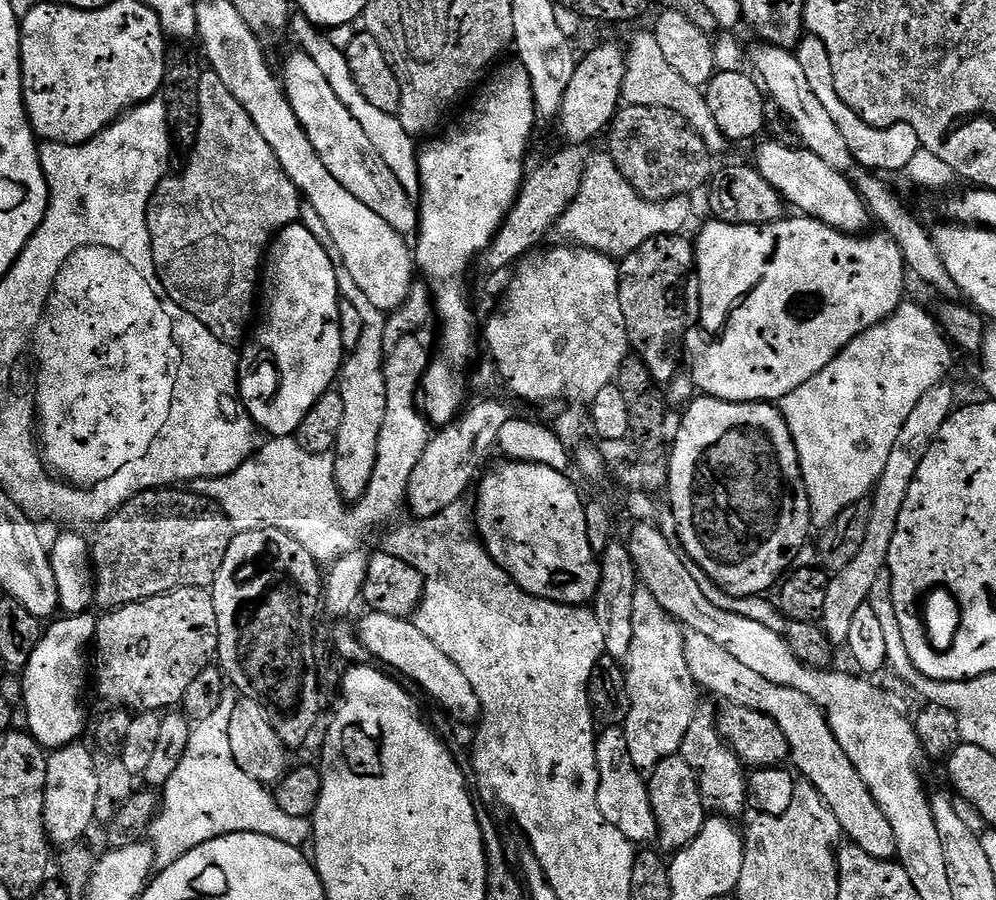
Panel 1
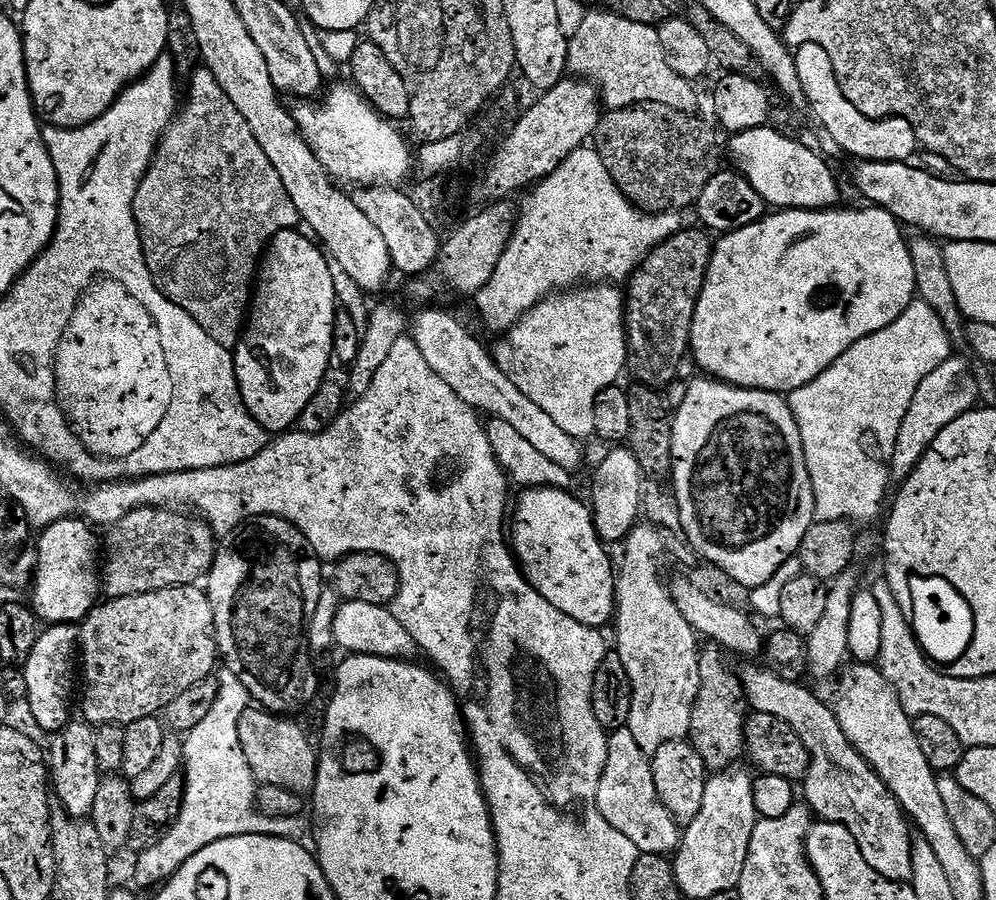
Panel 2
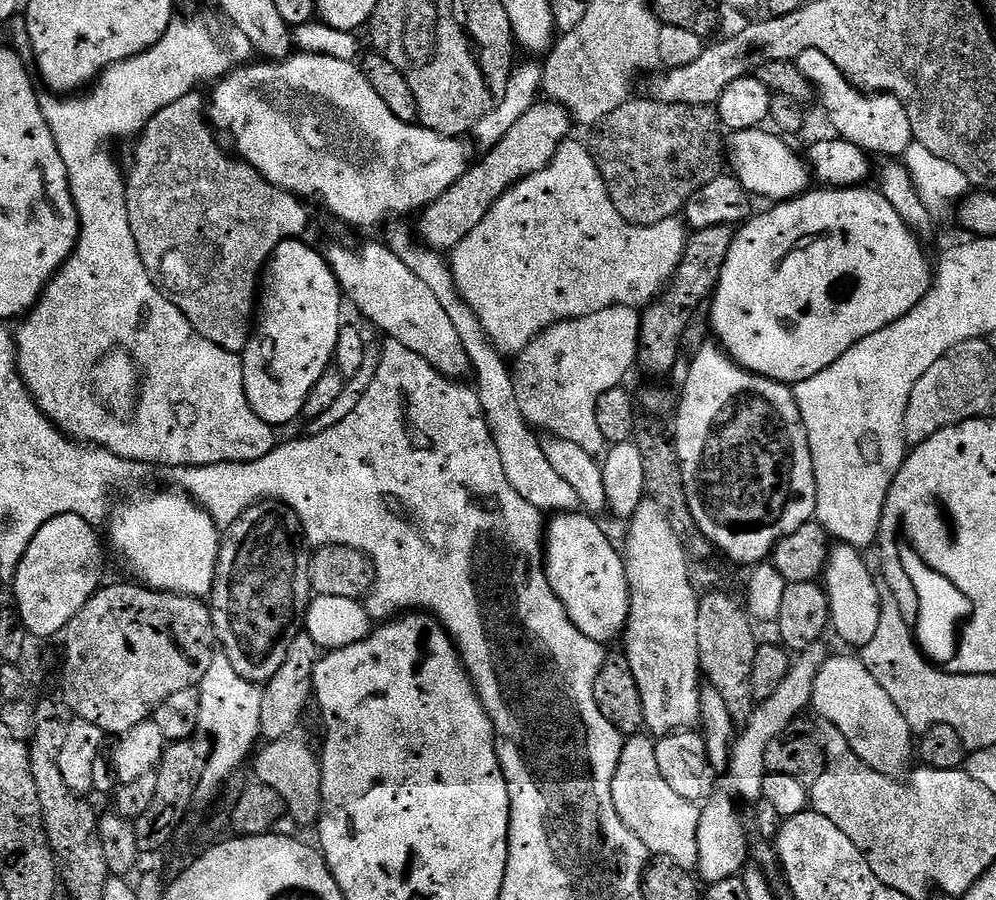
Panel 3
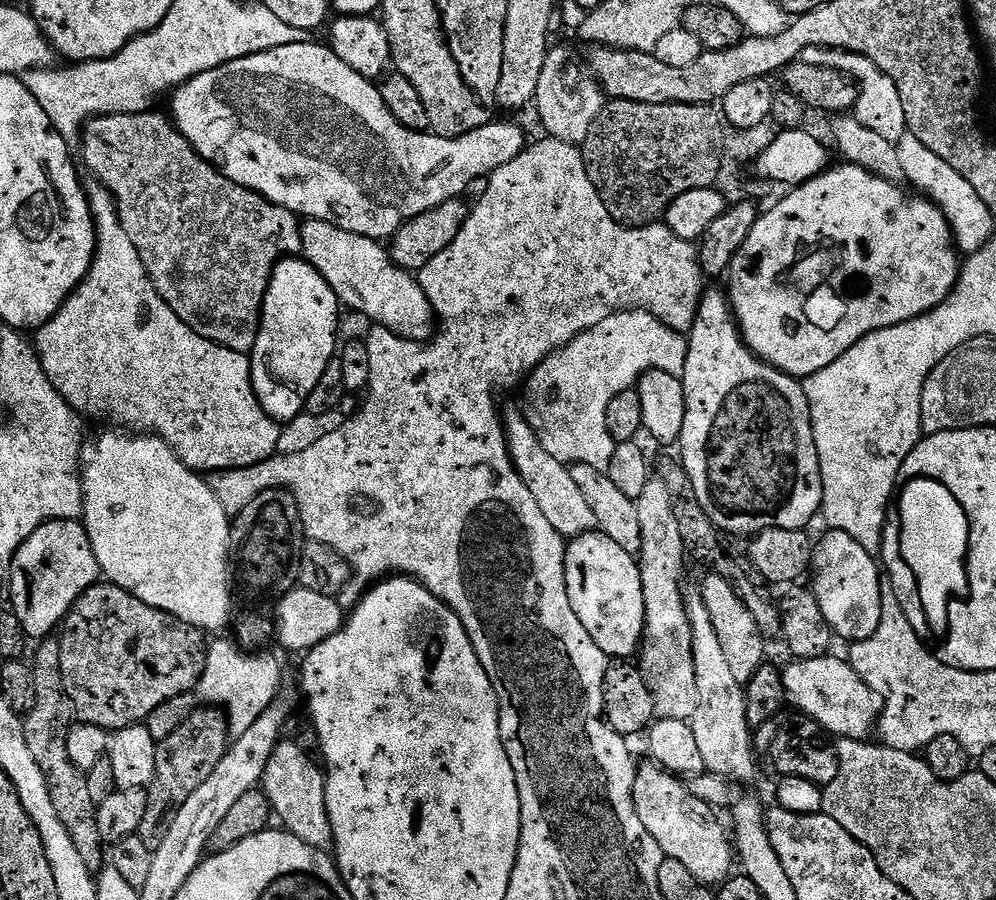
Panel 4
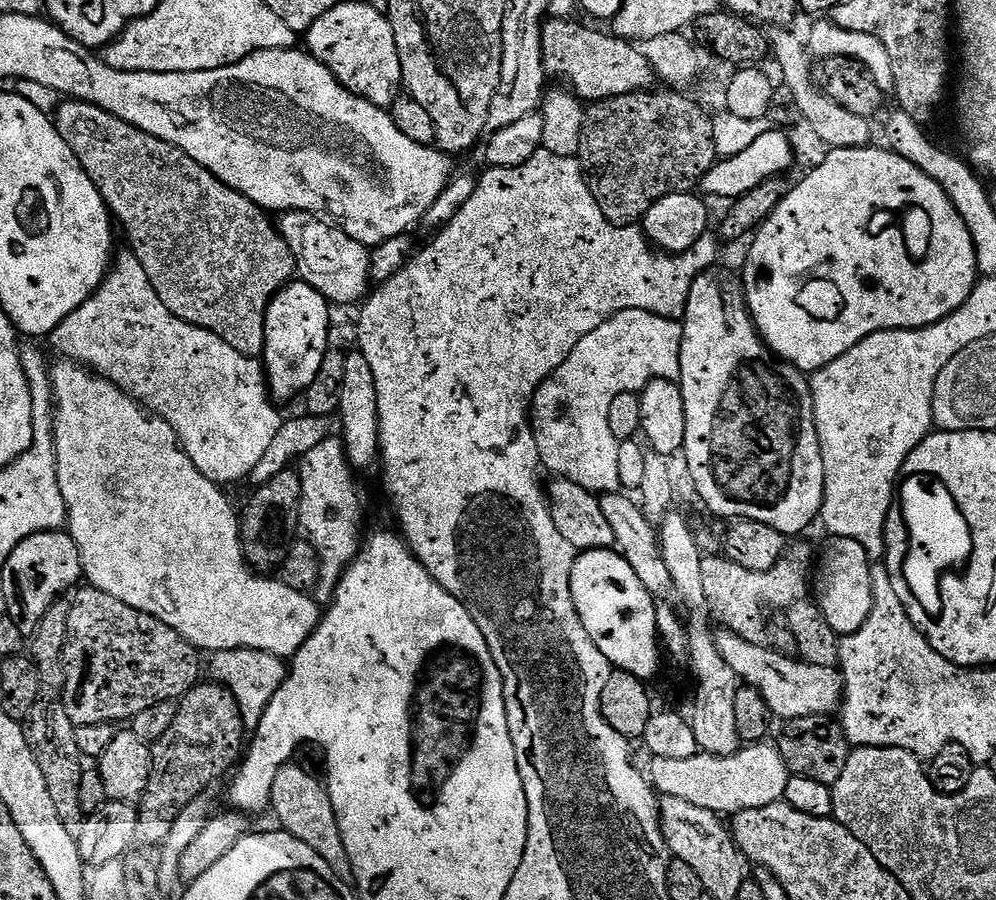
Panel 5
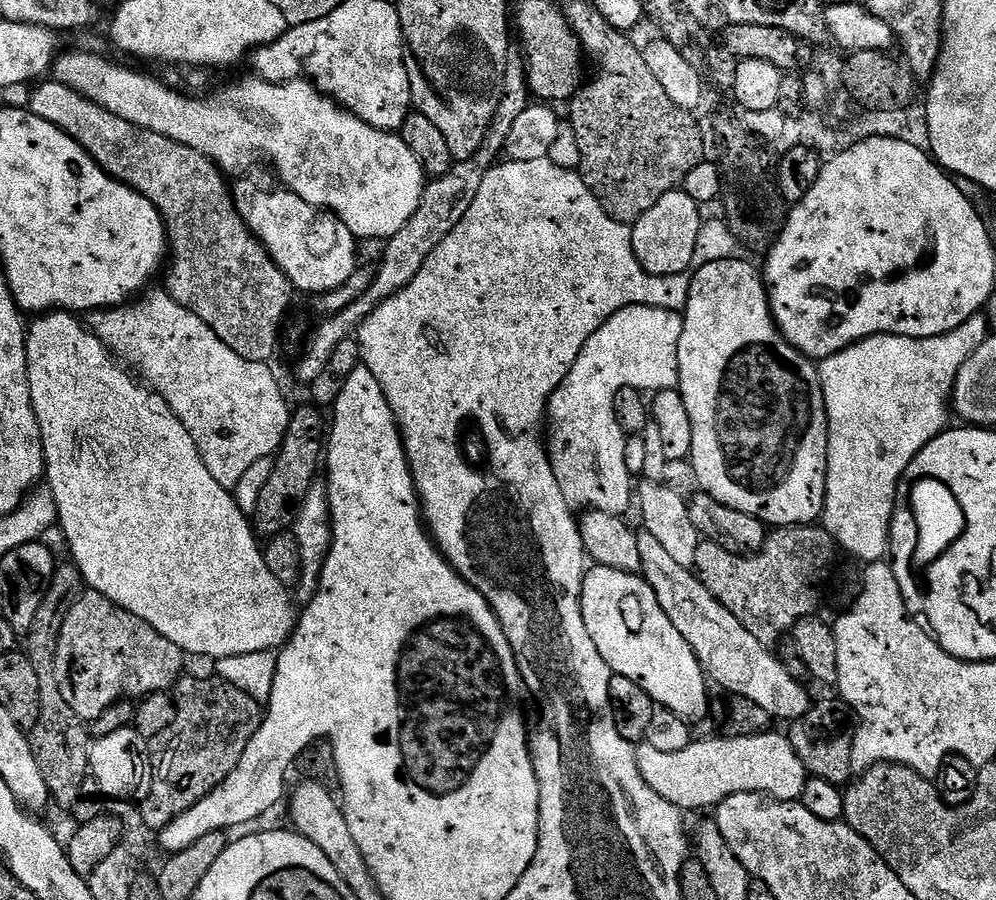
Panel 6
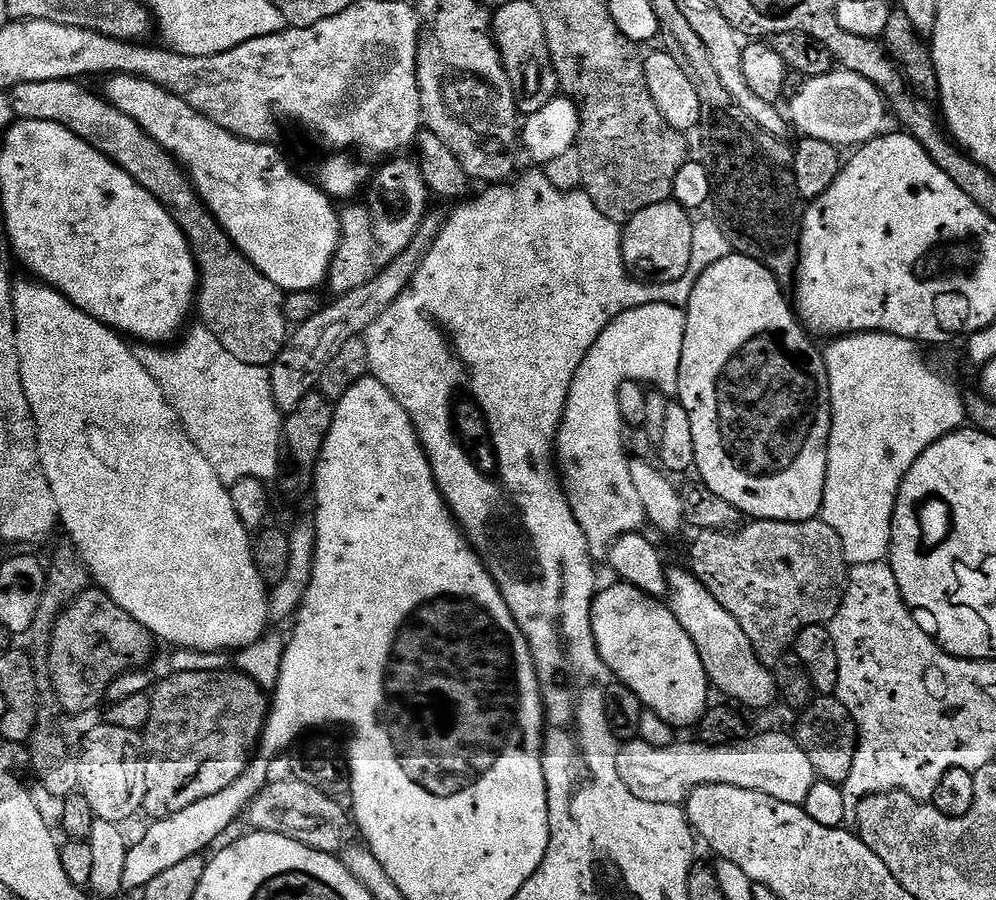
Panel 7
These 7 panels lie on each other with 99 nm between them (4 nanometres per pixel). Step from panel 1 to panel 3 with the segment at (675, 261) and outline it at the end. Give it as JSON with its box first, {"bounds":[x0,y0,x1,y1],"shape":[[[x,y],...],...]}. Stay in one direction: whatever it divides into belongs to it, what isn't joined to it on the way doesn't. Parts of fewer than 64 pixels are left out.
{"bounds":[636,224,734,376],"shape":[[[731,224],[698,228],[689,235],[682,262],[672,275],[672,280],[663,293],[643,309],[640,318],[640,341],[636,352],[636,364],[642,371],[649,372],[652,376],[664,376],[675,369],[676,361],[682,356],[680,343],[688,332],[688,323],[691,322],[696,307],[704,299],[705,303],[716,291],[722,266],[726,266],[726,254],[730,254],[733,235],[734,228]]]}

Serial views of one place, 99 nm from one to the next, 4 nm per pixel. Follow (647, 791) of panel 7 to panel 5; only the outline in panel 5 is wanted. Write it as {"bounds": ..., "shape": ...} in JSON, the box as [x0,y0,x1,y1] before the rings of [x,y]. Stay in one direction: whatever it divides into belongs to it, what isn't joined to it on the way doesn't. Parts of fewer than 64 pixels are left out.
{"bounds":[650,742,790,814],"shape":[[[768,742],[749,744],[729,756],[712,756],[709,752],[690,758],[658,756],[651,761],[650,783],[661,797],[682,798],[690,806],[702,806],[702,810],[717,814],[735,814],[778,804],[784,799],[790,773],[779,747],[770,745]]]}

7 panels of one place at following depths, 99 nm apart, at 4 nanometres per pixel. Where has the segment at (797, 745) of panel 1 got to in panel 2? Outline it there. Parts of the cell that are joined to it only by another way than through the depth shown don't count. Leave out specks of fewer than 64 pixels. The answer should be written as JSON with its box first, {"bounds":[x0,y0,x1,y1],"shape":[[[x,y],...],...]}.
{"bounds":[739,667,914,882],"shape":[[[767,667],[739,669],[740,684],[744,687],[744,698],[752,712],[765,712],[782,722],[786,722],[802,738],[802,746],[810,754],[808,775],[802,781],[802,800],[812,809],[821,821],[829,824],[841,824],[854,834],[854,842],[858,842],[858,850],[862,850],[862,858],[873,870],[878,870],[882,878],[908,882],[912,879],[912,845],[914,843],[914,828],[904,814],[900,803],[884,783],[882,778],[858,754],[858,750],[846,738],[842,726],[838,722],[835,711],[828,708],[808,688],[801,686],[795,680],[783,680],[778,674],[768,671]]]}

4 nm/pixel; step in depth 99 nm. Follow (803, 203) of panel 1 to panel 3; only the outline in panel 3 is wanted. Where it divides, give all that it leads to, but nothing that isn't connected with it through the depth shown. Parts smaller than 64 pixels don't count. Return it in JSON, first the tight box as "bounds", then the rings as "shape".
{"bounds":[726,127,810,202],"shape":[[[763,127],[728,132],[726,136],[726,168],[753,197],[765,196],[768,202],[783,202],[802,196],[810,188],[810,168],[791,148],[787,139]]]}

